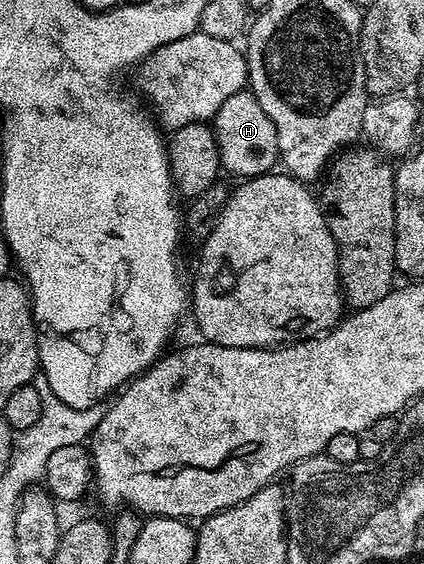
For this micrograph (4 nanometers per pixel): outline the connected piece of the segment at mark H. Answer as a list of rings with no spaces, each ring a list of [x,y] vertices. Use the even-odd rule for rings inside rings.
[[[249,89],[240,93],[232,93],[224,105],[220,105],[212,120],[214,136],[220,149],[223,168],[238,177],[265,175],[271,170],[273,163],[279,162],[278,142],[276,141],[276,125],[264,109],[260,109],[260,101]]]

